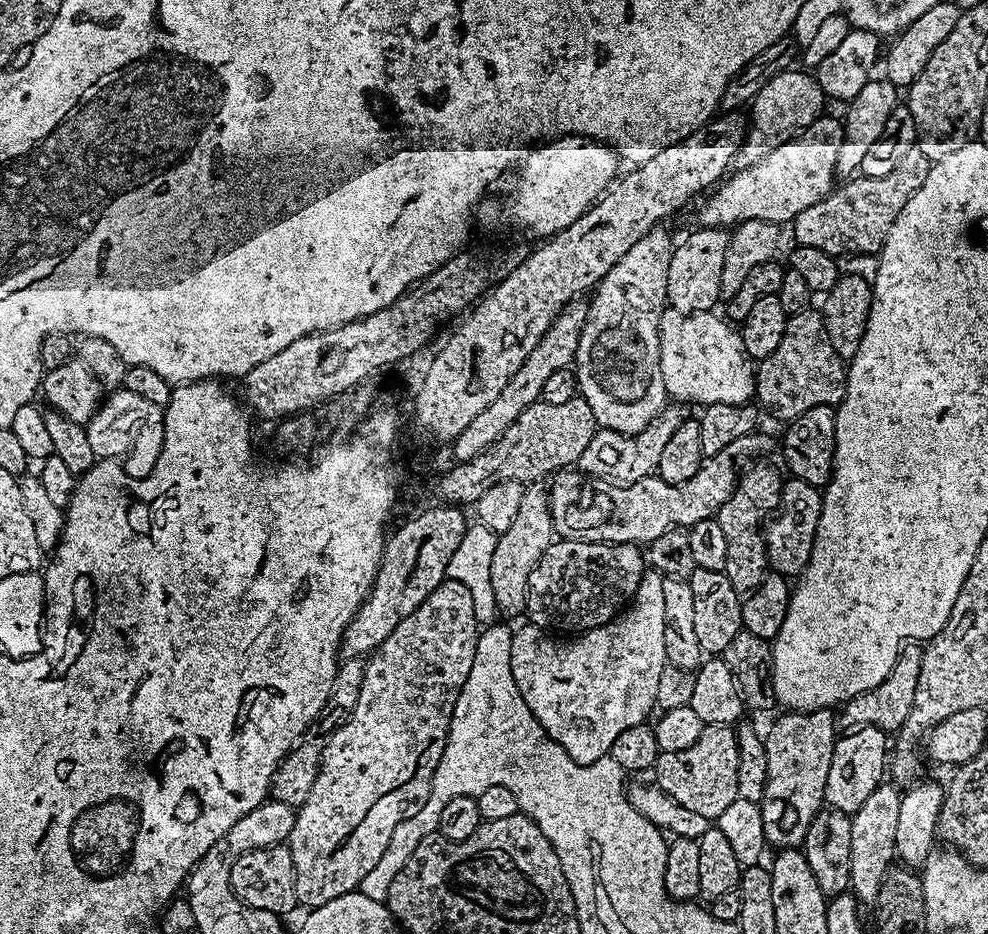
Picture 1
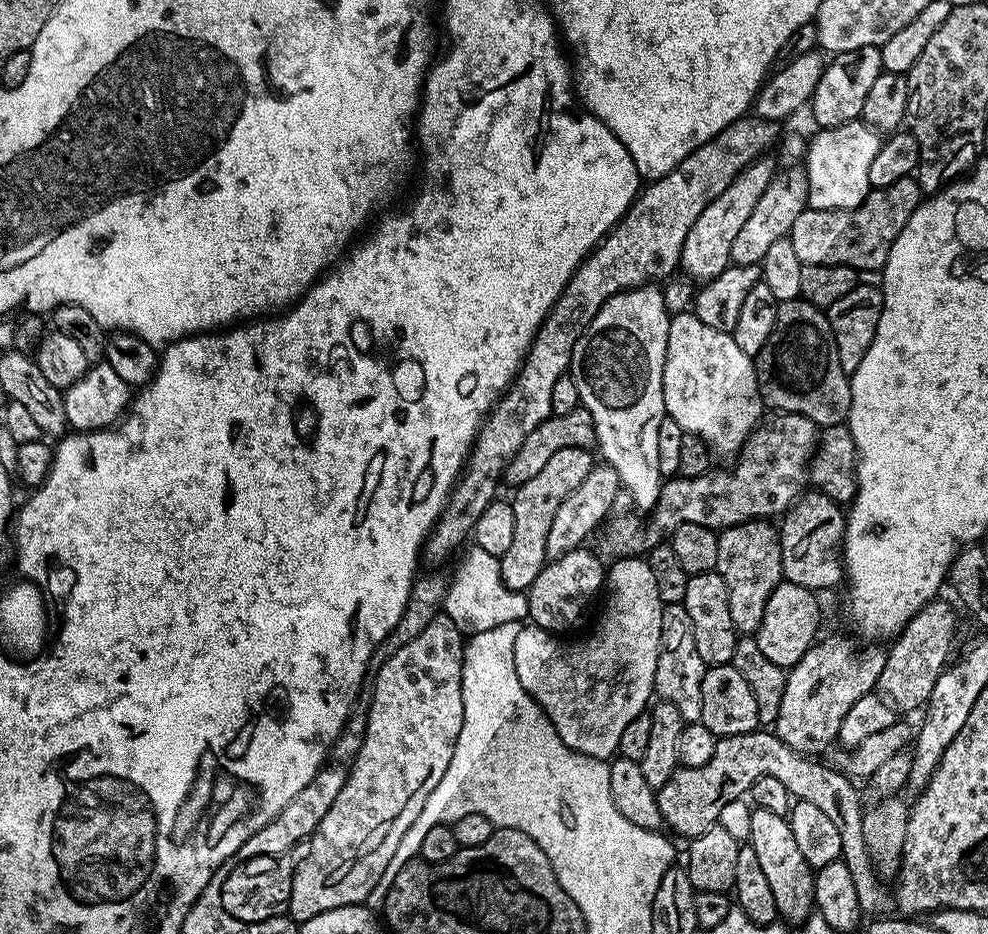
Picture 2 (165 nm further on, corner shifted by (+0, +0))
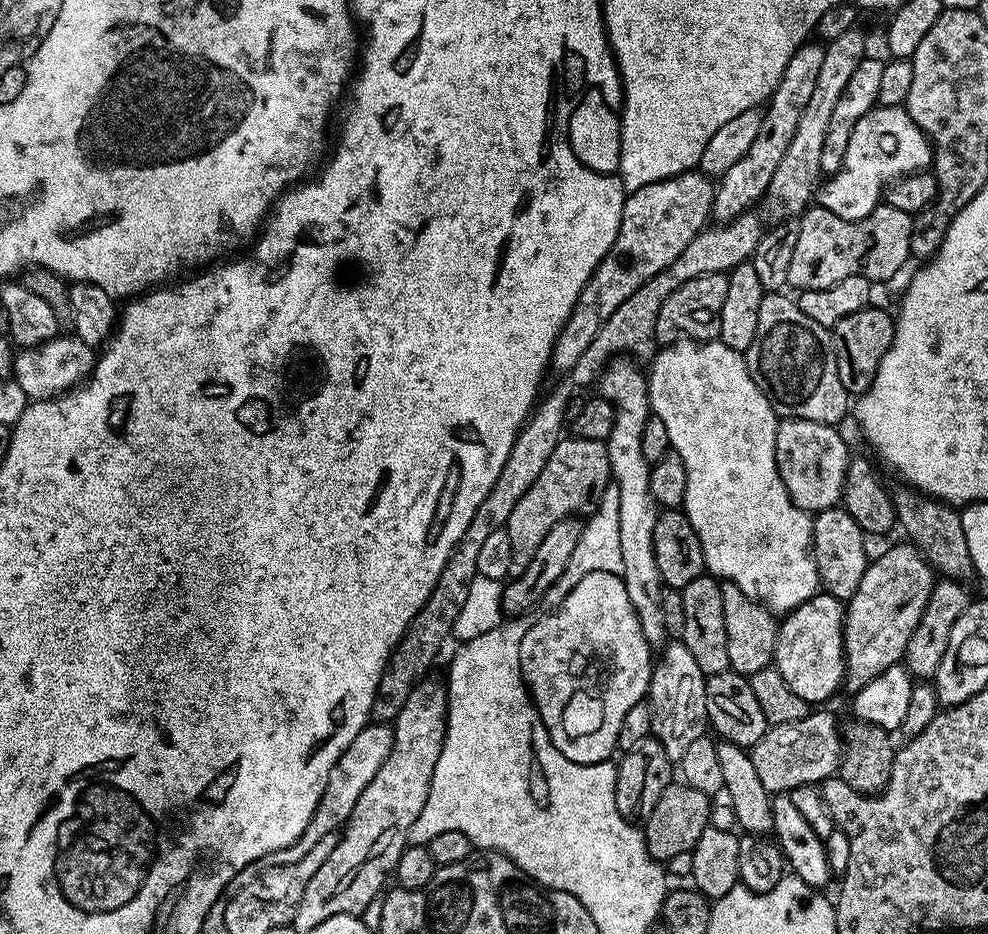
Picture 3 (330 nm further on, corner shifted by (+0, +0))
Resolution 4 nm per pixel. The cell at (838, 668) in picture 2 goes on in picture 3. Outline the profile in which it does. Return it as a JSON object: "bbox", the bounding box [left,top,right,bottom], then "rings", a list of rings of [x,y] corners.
{"bbox":[844,542,934,694],"rings":[[[911,542],[896,544],[888,548],[880,557],[873,559],[868,565],[866,574],[862,574],[862,582],[858,582],[858,590],[846,601],[844,613],[844,684],[849,693],[855,694],[862,686],[874,682],[882,670],[901,663],[904,651],[910,642],[910,634],[918,627],[918,618],[922,618],[922,610],[926,610],[926,602],[932,593],[934,573],[919,548]]]}

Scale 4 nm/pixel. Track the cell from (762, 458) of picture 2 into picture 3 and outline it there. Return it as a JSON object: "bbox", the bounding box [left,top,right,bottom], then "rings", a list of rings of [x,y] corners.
{"bbox":[776,418,850,514],"rings":[[[784,418],[776,426],[776,465],[778,474],[790,494],[796,508],[802,509],[809,514],[815,514],[835,508],[841,503],[840,495],[844,489],[844,479],[846,478],[846,466],[850,459],[848,444],[840,437],[839,427],[813,420],[793,420]]]}

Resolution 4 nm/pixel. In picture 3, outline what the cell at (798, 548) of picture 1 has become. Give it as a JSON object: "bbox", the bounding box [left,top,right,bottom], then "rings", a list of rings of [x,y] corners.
{"bbox":[812,506,870,602],"rings":[[[843,506],[827,508],[815,513],[812,521],[812,556],[816,560],[816,569],[820,575],[823,591],[829,592],[842,602],[848,601],[858,590],[862,574],[866,574],[870,563],[868,548],[864,545],[866,533],[850,518]]]}

